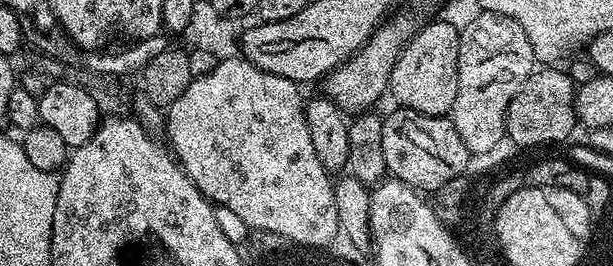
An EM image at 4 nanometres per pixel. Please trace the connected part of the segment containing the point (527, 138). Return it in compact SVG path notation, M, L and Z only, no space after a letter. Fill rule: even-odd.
M543 66L532 72L507 111L506 135L509 140L523 148L535 148L538 144L551 144L554 140L565 139L577 128L576 91L577 85L567 77L562 67Z

